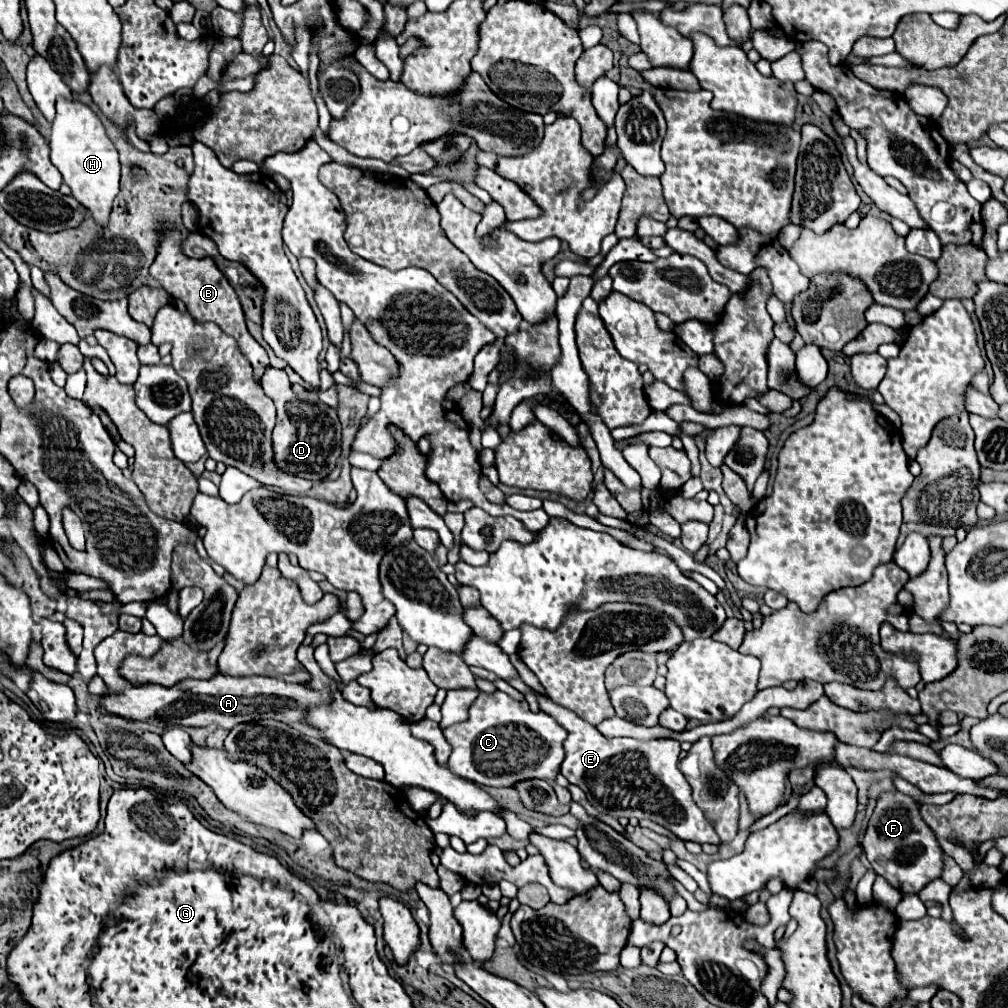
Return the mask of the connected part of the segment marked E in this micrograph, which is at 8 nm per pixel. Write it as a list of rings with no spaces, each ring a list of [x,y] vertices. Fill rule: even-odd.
[[[538,695],[538,701],[540,709],[552,715],[568,731],[568,739],[564,743],[566,759],[562,763],[562,775],[586,793],[592,807],[614,817],[652,819],[670,829],[682,841],[720,845],[720,837],[704,813],[696,807],[692,789],[678,769],[680,743],[676,739],[606,739],[594,725],[580,719],[574,711],[560,707],[542,695]],[[642,769],[648,773],[642,773]]]

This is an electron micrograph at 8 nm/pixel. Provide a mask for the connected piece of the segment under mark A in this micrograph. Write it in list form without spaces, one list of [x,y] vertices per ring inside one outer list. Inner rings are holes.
[[[116,631],[114,635],[106,637],[94,651],[96,663],[98,663],[98,675],[108,683],[108,689],[112,695],[104,695],[102,703],[104,709],[108,709],[114,715],[134,719],[134,721],[146,721],[156,727],[170,727],[170,725],[182,725],[182,727],[204,727],[204,725],[218,725],[224,729],[232,729],[240,723],[256,723],[262,719],[276,719],[282,723],[296,723],[304,719],[304,711],[310,705],[320,705],[330,699],[332,691],[336,689],[336,683],[332,683],[320,669],[314,659],[314,647],[302,645],[298,649],[298,661],[302,667],[312,675],[310,689],[304,685],[290,685],[282,679],[274,677],[224,677],[216,675],[216,679],[210,681],[194,681],[188,679],[188,683],[178,683],[176,687],[128,687],[124,679],[120,679],[120,663],[126,655],[142,655],[152,657],[160,649],[162,639],[158,635],[144,635],[144,633],[124,633]]]

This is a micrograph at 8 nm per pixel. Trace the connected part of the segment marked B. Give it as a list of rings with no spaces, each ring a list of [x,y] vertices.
[[[166,231],[162,235],[162,243],[158,249],[158,257],[150,267],[150,275],[154,279],[158,279],[162,283],[162,287],[174,295],[176,299],[180,299],[188,313],[196,319],[196,321],[212,321],[216,323],[224,333],[232,335],[242,353],[248,357],[248,361],[254,367],[254,379],[256,383],[260,383],[264,371],[270,367],[270,359],[266,355],[266,351],[256,343],[256,339],[248,333],[246,329],[246,321],[244,321],[244,311],[240,307],[238,295],[232,289],[232,285],[228,283],[228,279],[220,273],[220,269],[216,269],[212,259],[188,259],[182,251],[180,251],[180,233],[178,231]]]

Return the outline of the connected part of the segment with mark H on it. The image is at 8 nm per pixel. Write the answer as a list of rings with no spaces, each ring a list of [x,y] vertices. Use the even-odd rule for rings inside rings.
[[[56,99],[56,117],[50,133],[50,159],[62,173],[64,183],[72,189],[72,197],[78,199],[98,223],[106,223],[112,201],[118,195],[120,183],[120,161],[118,151],[108,139],[98,115],[76,99]]]

